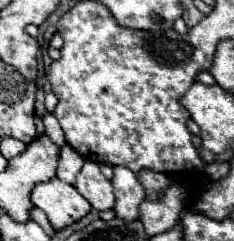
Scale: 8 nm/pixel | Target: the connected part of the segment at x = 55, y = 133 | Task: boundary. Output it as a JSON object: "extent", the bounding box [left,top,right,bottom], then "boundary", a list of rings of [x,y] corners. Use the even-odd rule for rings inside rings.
{"extent":[44,114,66,148],"boundary":[[[44,114],[44,126],[46,126],[46,136],[48,136],[58,148],[62,148],[62,146],[66,144],[66,140],[64,140],[64,132],[62,132],[58,120],[56,120],[52,114]]]}

